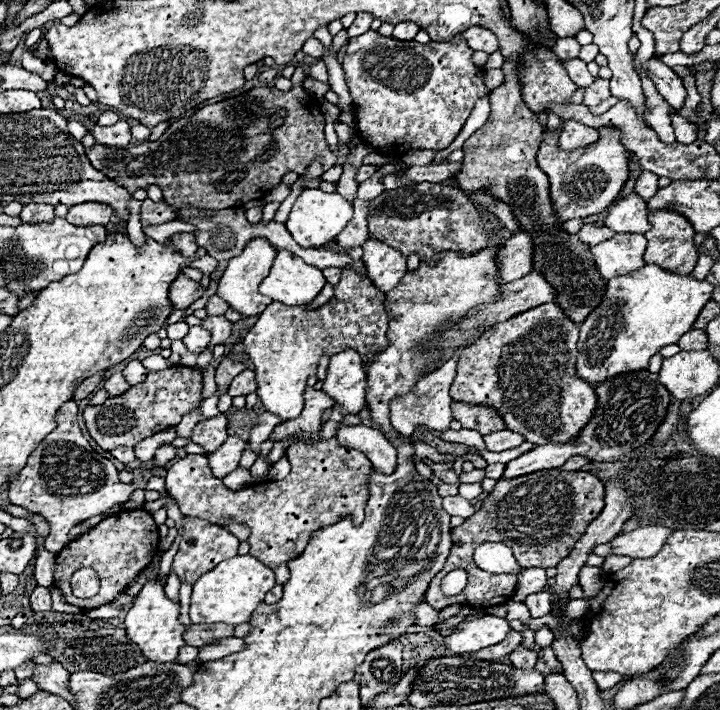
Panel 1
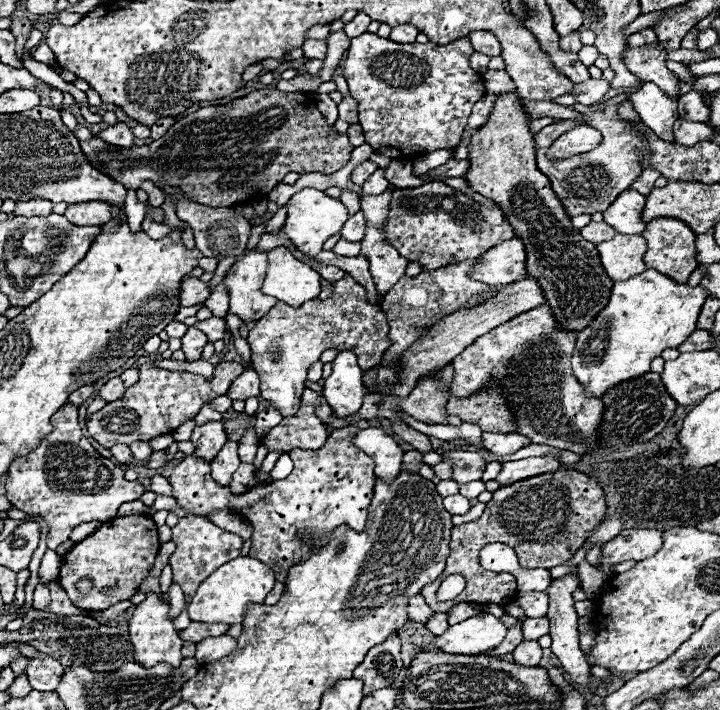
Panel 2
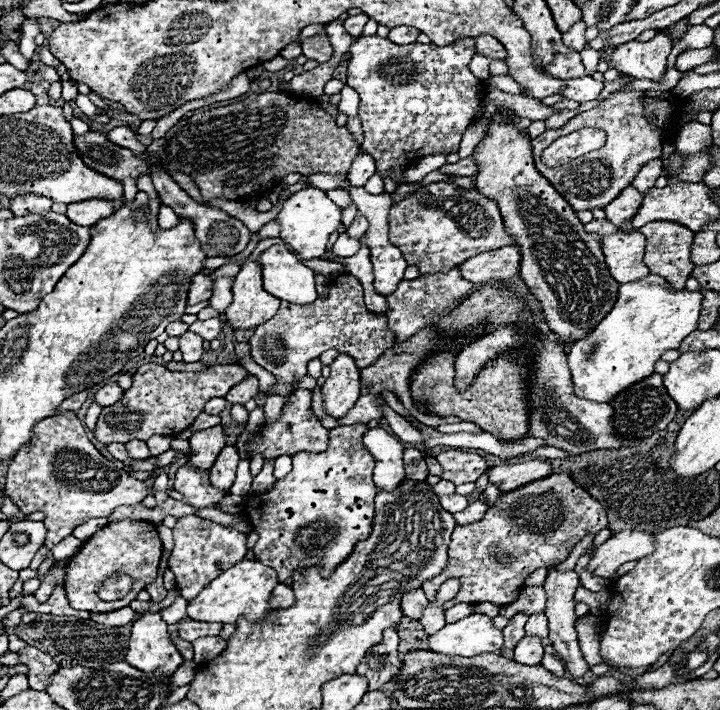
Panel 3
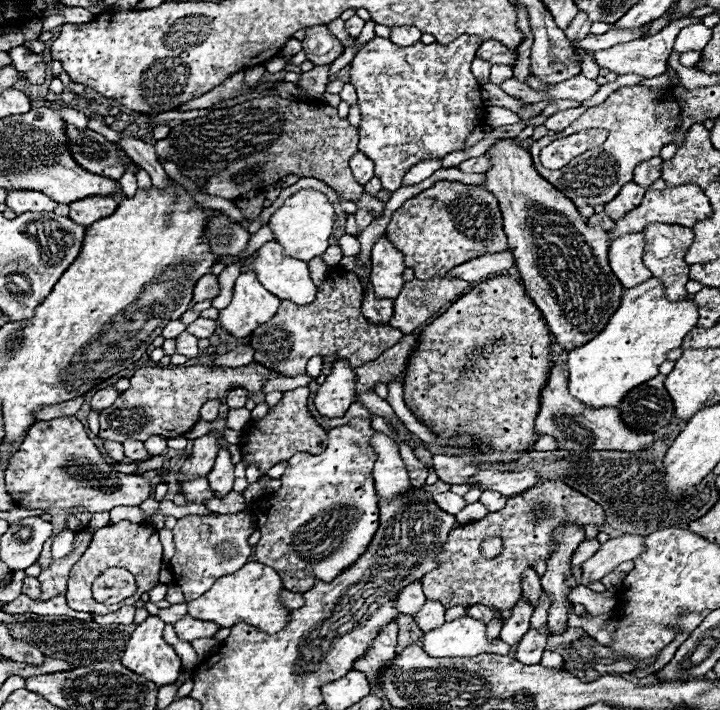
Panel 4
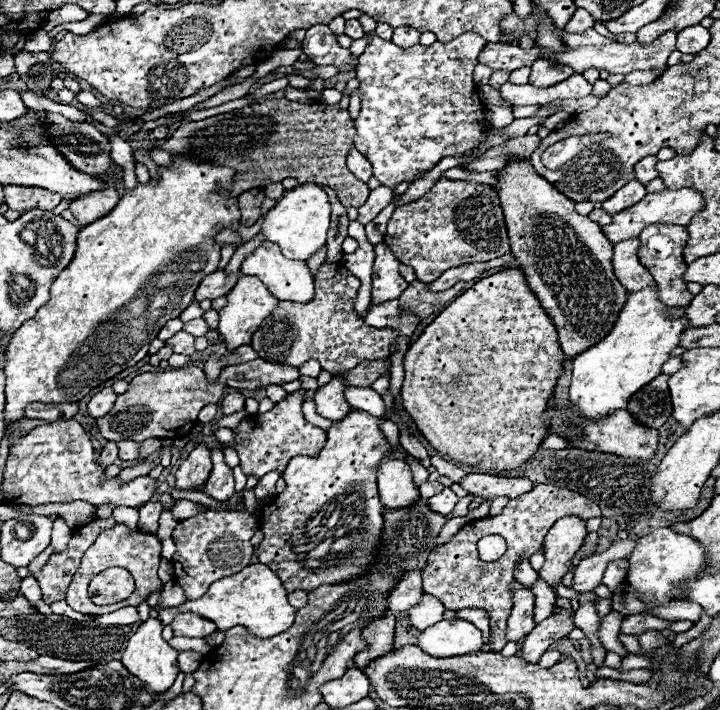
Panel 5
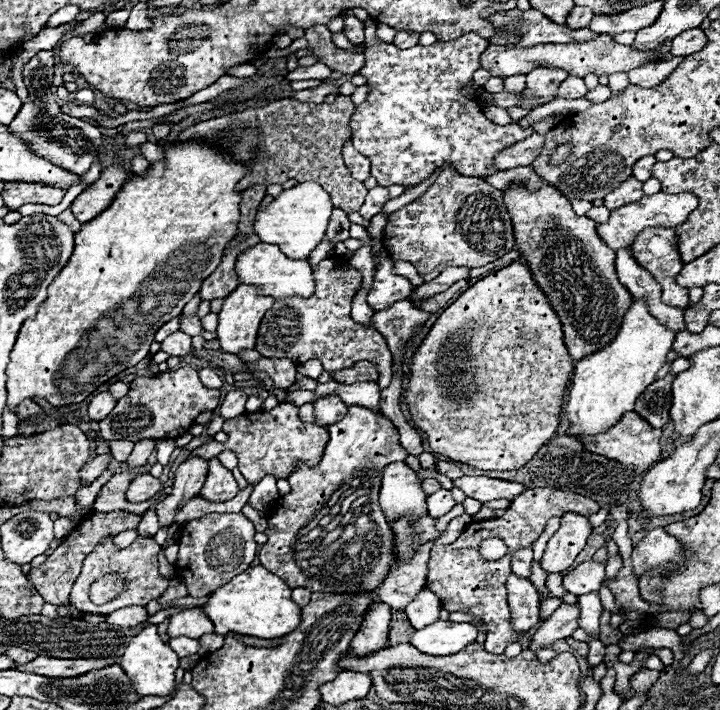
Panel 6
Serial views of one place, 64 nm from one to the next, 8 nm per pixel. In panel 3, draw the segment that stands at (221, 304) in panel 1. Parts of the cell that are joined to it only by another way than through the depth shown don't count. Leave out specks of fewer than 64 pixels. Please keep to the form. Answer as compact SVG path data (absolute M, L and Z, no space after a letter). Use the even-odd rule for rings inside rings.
M218 276L214 280L214 296L208 300L212 308L216 308L220 314L230 306L232 302L232 280L234 276Z

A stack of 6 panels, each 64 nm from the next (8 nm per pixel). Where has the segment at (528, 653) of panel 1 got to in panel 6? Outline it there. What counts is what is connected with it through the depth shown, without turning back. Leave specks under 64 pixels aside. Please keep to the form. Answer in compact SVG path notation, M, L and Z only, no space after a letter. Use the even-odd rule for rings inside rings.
M562 602L560 608L532 636L530 650L536 652L538 648L544 648L544 646L548 646L548 644L552 644L556 640L572 636L572 632L578 628L578 618L580 618L580 606Z

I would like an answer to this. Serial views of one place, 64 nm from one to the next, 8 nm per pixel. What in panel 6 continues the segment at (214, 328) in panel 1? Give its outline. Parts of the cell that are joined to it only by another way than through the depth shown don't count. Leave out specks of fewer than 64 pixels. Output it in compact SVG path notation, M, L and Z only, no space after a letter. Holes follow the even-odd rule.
M180 316L180 330L190 334L190 336L196 336L202 332L202 326L200 326L200 318L198 316Z

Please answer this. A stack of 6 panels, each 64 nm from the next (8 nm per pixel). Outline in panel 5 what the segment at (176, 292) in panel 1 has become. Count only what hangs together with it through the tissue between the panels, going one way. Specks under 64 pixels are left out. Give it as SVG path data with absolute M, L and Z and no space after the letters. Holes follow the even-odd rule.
M216 270L214 274L208 274L208 278L204 278L204 282L200 282L198 290L196 290L196 300L214 300L220 296L226 296L238 282L238 274L226 274L224 270Z

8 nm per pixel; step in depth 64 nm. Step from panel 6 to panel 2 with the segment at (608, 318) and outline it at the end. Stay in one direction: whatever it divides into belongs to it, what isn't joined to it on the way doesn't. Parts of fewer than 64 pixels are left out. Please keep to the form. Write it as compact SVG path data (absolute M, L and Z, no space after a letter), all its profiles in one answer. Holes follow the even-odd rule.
M516 92L498 96L488 122L472 136L466 180L478 194L494 200L506 212L508 224L526 246L526 276L544 286L546 306L552 308L558 326L566 332L582 332L592 324L592 318L606 308L614 282L604 272L596 246L584 240L580 230L572 226L548 178L536 170L534 134Z

